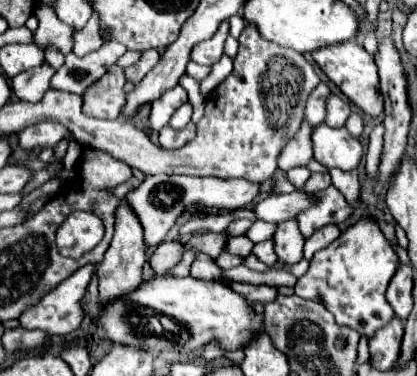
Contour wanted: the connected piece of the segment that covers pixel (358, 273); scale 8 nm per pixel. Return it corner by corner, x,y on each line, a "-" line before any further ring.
360,218
346,232
342,232
332,246
326,246
314,254
310,270
296,280
294,292
300,298
320,302
328,312
334,314
338,326
348,326
358,334
368,336
380,330
380,326
388,324
388,320
394,316
392,306
384,302
384,298
396,268
398,256
378,224
370,218

